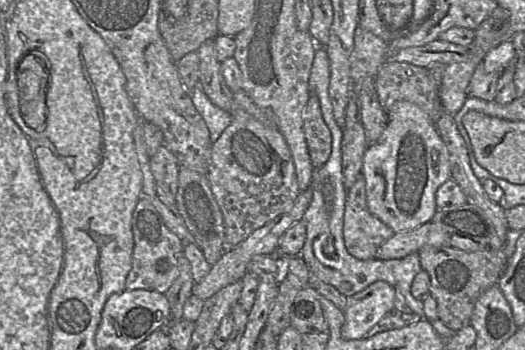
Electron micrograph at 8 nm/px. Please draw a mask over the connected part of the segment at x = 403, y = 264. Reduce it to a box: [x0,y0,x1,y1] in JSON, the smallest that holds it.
[300,46,425,318]

